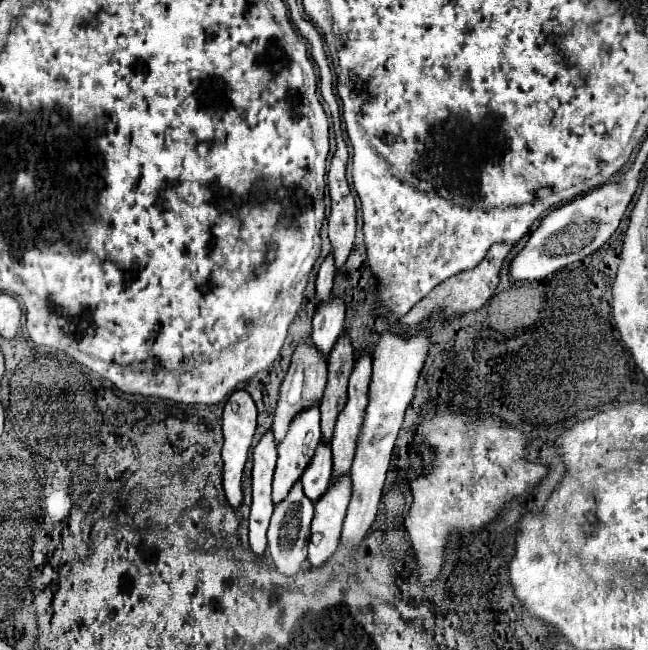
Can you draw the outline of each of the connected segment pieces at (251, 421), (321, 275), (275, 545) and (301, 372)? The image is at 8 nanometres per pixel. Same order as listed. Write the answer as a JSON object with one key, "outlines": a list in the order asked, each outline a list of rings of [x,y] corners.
{"outlines":[[[[240,389],[234,391],[230,395],[230,399],[226,401],[224,407],[224,415],[222,415],[222,429],[224,429],[224,447],[222,447],[222,461],[224,461],[224,469],[222,469],[222,487],[224,487],[224,495],[230,503],[232,509],[240,509],[242,505],[242,471],[244,471],[244,463],[248,459],[248,451],[254,439],[254,431],[256,431],[256,405],[252,401],[252,397]]],[[[328,255],[316,277],[316,307],[318,303],[326,303],[330,299],[332,283],[334,283],[334,261],[332,255]]],[[[300,481],[292,487],[290,495],[274,507],[270,529],[268,529],[268,553],[274,561],[274,567],[278,573],[292,577],[302,569],[302,563],[306,561],[308,551],[308,537],[310,537],[310,521],[314,513],[314,503],[302,493]]],[[[302,343],[300,347],[296,347],[296,351],[292,355],[290,369],[286,373],[282,387],[280,387],[278,409],[276,409],[276,417],[274,417],[274,425],[272,425],[276,443],[280,443],[286,437],[288,425],[292,423],[292,417],[296,417],[296,413],[302,413],[304,409],[320,405],[324,387],[326,387],[326,363],[324,363],[322,355],[316,351],[316,347],[312,347],[310,343]]]]}

